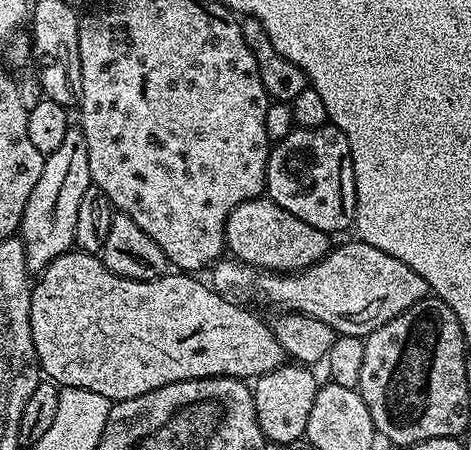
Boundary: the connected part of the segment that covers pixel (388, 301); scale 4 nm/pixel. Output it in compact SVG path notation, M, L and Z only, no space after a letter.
M360 240L345 242L342 246L334 245L323 260L311 264L306 270L298 270L295 274L274 274L265 272L259 277L258 271L252 266L246 266L244 262L236 260L221 260L212 267L213 279L211 285L218 294L224 294L226 298L234 300L245 300L249 298L256 288L267 301L273 306L281 306L282 311L292 312L294 314L306 314L315 316L315 320L323 320L333 330L334 335L355 336L356 338L365 338L371 332L375 332L383 324L387 324L395 316L407 312L419 300L423 300L429 293L428 284L403 260L395 260L395 256L387 256L387 252L379 252L371 244Z

